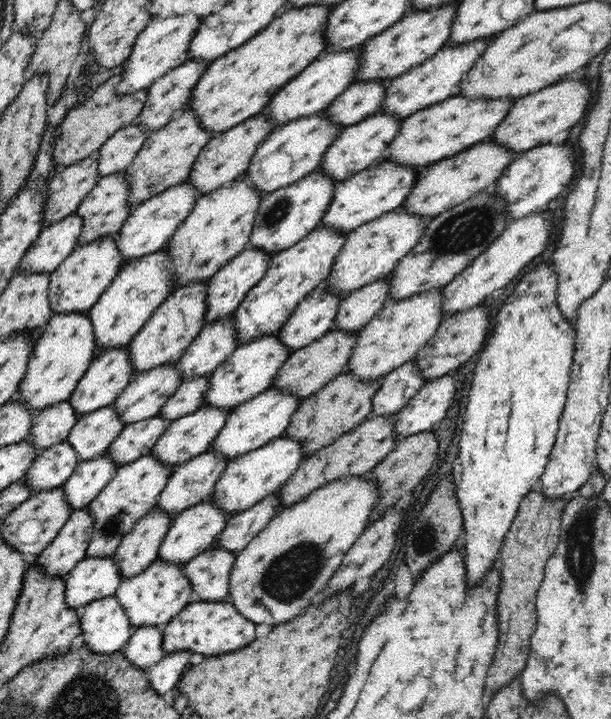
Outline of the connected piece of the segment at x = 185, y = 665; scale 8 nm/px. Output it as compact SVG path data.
M175 650L165 655L149 670L149 678L153 688L163 696L181 682L185 671L191 666L190 650Z

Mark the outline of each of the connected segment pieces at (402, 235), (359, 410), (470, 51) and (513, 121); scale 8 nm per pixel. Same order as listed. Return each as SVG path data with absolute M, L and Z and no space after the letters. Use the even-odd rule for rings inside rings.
M398 208L355 228L347 234L346 244L339 258L336 258L332 274L322 282L322 285L332 287L334 291L346 296L354 289L388 276L400 259L415 250L431 220L431 218L423 218L420 214L407 212L406 208Z
M347 369L330 380L326 386L302 400L284 435L298 439L306 456L332 444L333 440L354 429L372 414L372 398L378 392L380 382L381 378L358 379L352 369Z
M496 35L463 43L446 43L432 58L391 80L381 110L408 118L428 105L435 105L450 98L457 92L464 76L472 70L472 66L476 66L488 46L494 42L494 38Z
M570 78L548 85L535 93L516 99L508 116L500 122L500 126L492 137L500 143L506 143L517 154L526 152L538 145L552 142L556 134L576 126L588 112L594 91L590 81L584 78Z

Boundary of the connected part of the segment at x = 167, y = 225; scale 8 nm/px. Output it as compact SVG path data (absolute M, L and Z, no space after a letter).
M182 181L164 190L161 194L148 198L134 207L124 227L116 237L120 251L125 257L124 266L136 258L142 258L152 252L165 248L168 240L180 229L180 226L193 212L196 202L199 202L199 191L192 181Z

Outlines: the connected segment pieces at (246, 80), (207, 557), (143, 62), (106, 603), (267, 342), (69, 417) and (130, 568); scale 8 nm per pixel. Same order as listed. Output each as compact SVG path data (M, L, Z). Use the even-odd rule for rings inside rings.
M335 5L288 6L248 42L213 60L192 94L192 106L204 129L223 133L252 115L265 112L283 86L326 53L326 26Z
M214 545L184 564L184 572L192 581L194 599L200 601L229 599L230 574L237 553Z
M196 11L169 17L154 16L150 24L140 32L132 54L128 56L127 73L122 74L118 93L132 94L148 88L169 70L184 64L188 60L188 50L194 34L200 30L203 18Z
M116 595L100 597L87 602L82 607L80 623L82 623L82 635L79 641L86 641L92 652L96 654L118 652L127 644L135 629L134 625L130 623L130 617L124 611L124 605L120 603Z
M278 333L268 334L238 345L238 348L210 373L209 388L204 404L228 407L232 410L236 405L250 400L253 396L271 387L280 368L293 353L292 349L282 341L280 335Z
M70 399L45 406L36 414L27 440L34 443L38 450L66 441L79 417L80 413Z
M154 506L140 517L115 550L114 559L120 565L122 578L141 573L158 559L158 552L176 514Z

